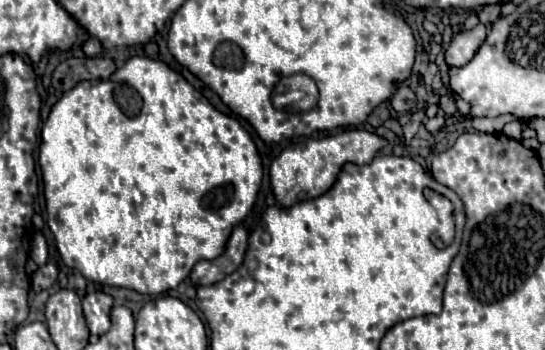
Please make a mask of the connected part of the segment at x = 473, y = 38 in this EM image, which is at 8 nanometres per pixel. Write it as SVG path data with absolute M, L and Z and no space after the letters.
M477 25L471 31L461 31L453 37L449 49L445 51L445 61L449 67L463 67L465 63L469 63L469 59L473 59L473 55L479 51L481 43L485 41L487 27L485 25Z

